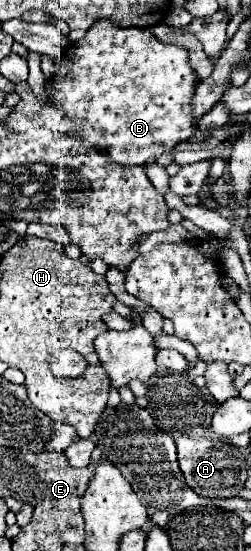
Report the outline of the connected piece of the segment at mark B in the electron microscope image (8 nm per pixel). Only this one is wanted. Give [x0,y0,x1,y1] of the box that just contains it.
[55,20,197,166]

